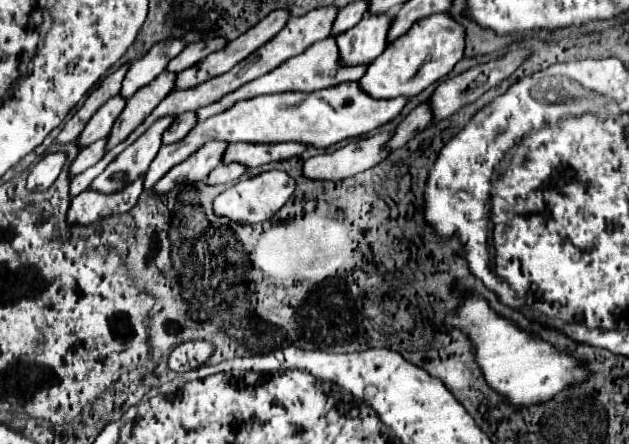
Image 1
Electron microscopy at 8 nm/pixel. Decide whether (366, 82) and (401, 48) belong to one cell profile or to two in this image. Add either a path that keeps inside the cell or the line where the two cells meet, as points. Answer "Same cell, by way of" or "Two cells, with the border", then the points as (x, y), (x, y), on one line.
Same cell, by way of (385, 59)

